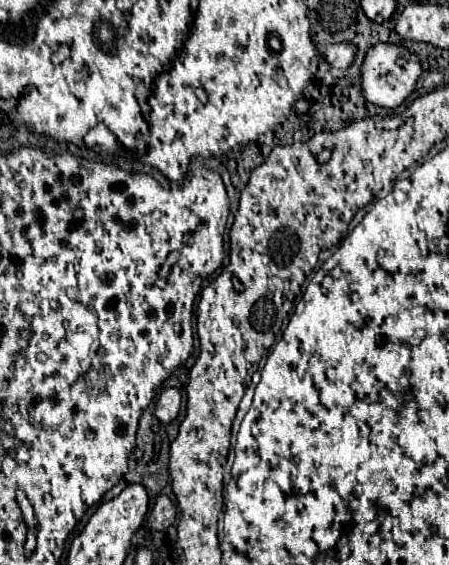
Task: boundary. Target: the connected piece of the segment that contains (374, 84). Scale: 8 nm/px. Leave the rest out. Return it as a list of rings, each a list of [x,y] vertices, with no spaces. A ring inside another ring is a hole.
[[[378,44],[368,52],[362,64],[362,94],[376,106],[398,108],[414,92],[414,84],[420,74],[422,66],[418,64],[418,58],[406,48],[394,44]]]

